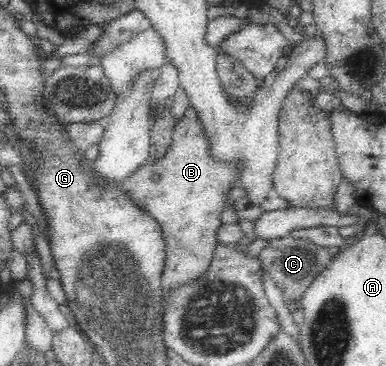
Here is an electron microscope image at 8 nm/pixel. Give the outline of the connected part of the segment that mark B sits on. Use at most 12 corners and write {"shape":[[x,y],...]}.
{"shape":[[197,113],[120,184],[161,227],[163,314],[210,269],[239,163]]}

